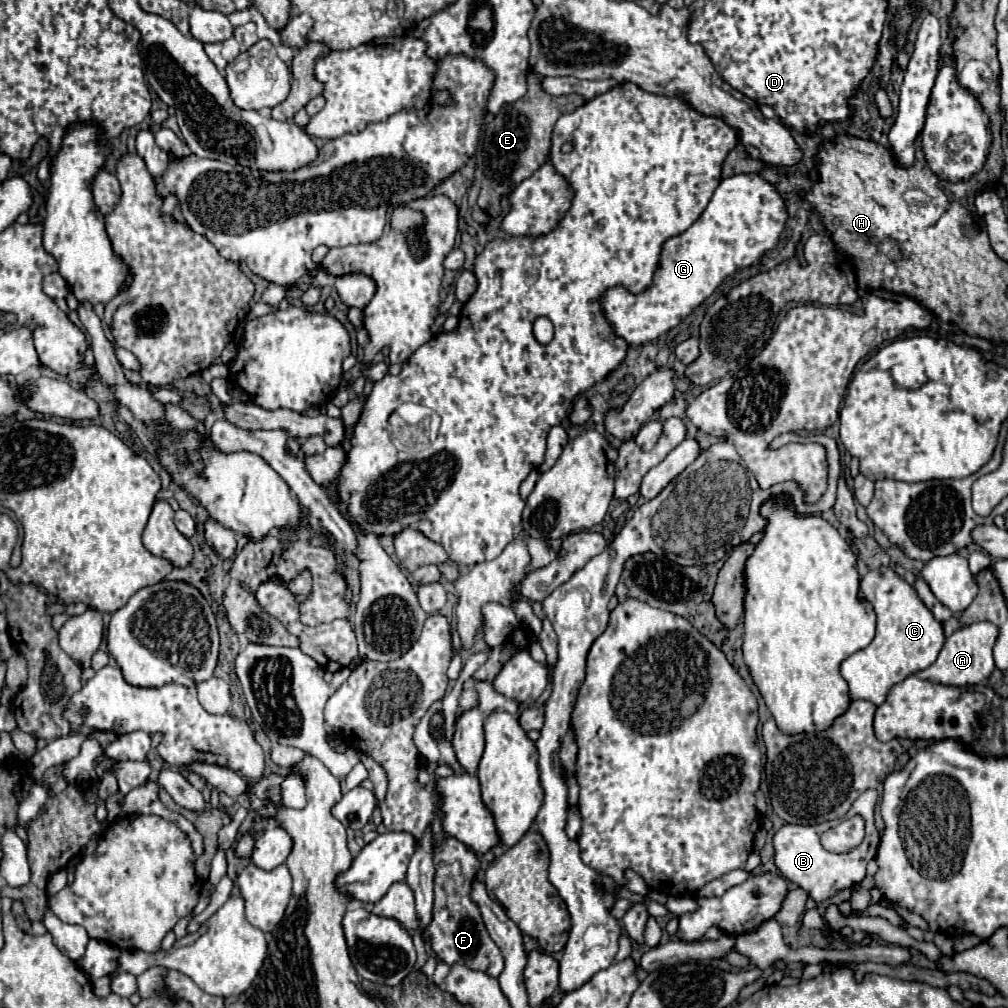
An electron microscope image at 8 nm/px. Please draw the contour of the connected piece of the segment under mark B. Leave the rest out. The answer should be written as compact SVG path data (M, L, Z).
M867 790L853 802L851 810L847 812L847 818L853 818L855 814L863 814L863 820L865 820L865 840L857 848L849 850L847 854L829 854L820 843L821 834L833 825L837 825L838 820L812 826L795 824L783 826L773 838L775 862L777 862L777 868L781 870L781 874L787 880L795 882L799 888L803 888L817 904L823 902L823 900L833 898L837 892L841 892L845 888L851 888L851 882L861 882L866 875L869 848L871 848L871 858L873 858L873 854L876 854L879 845L879 831L873 824L875 800L877 800L877 792L875 790Z

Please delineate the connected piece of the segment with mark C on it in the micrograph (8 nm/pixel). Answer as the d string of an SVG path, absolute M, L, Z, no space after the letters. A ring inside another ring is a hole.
M889 566L869 570L861 578L861 596L875 608L877 634L867 648L855 652L841 664L841 676L847 680L853 700L869 700L879 706L893 684L929 668L937 660L947 636L943 624L931 616L931 610L919 600L915 588Z

